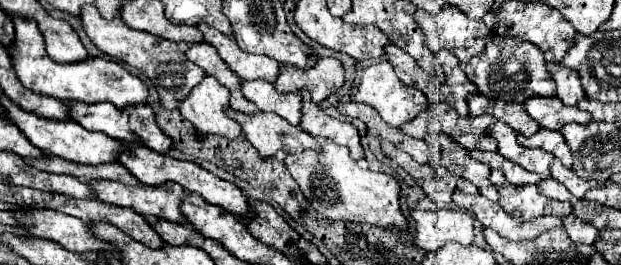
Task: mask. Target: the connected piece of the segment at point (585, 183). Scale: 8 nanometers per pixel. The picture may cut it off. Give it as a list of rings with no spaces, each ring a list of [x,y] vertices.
[[[559,160],[553,162],[553,166],[551,166],[551,176],[553,176],[555,180],[559,180],[575,198],[583,198],[589,188],[597,186],[595,180],[583,180],[583,178],[579,178],[573,170],[565,168]]]

